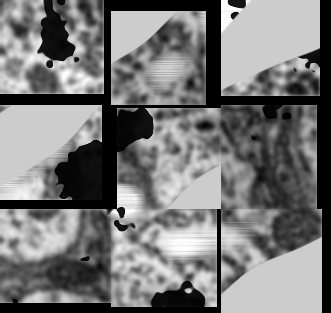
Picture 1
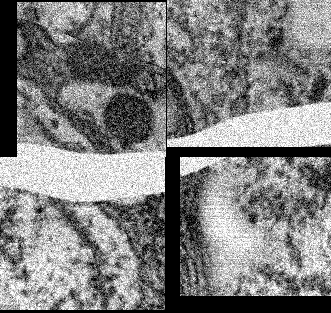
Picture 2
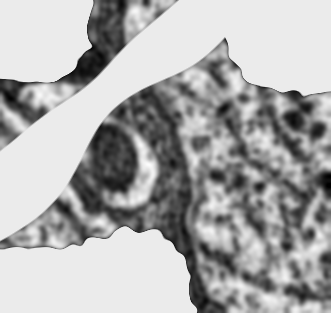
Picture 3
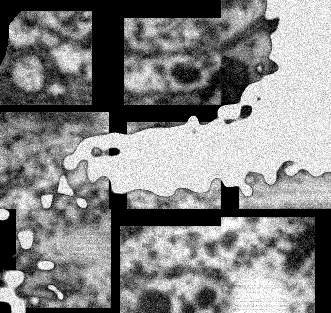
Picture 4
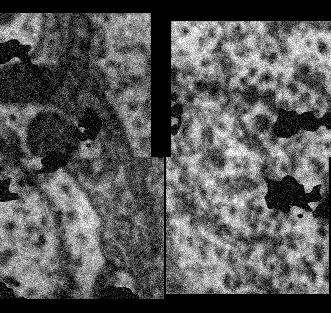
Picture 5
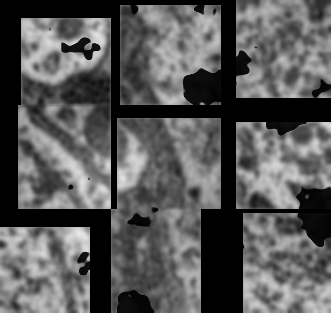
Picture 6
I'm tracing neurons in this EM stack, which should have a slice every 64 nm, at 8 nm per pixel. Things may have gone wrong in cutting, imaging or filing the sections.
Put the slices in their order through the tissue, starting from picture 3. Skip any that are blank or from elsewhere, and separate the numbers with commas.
3, 2, 5, 6, 1, 4

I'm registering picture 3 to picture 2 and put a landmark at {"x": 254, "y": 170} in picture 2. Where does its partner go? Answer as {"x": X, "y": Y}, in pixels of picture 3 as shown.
{"x": 232, "y": 180}

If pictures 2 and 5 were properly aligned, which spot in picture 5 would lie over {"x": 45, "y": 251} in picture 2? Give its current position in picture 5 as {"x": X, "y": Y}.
{"x": 7, "y": 213}

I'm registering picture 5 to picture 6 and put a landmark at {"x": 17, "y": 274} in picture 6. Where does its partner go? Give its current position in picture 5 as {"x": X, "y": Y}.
{"x": 11, "y": 236}

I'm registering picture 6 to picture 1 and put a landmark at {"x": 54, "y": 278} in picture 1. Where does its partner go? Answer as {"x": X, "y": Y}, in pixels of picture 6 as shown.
{"x": 77, "y": 100}

